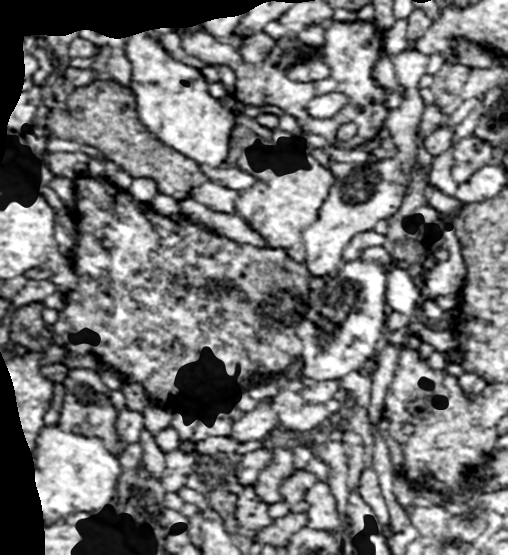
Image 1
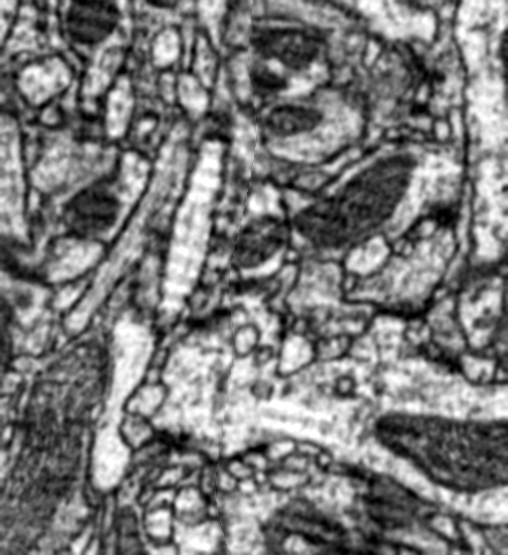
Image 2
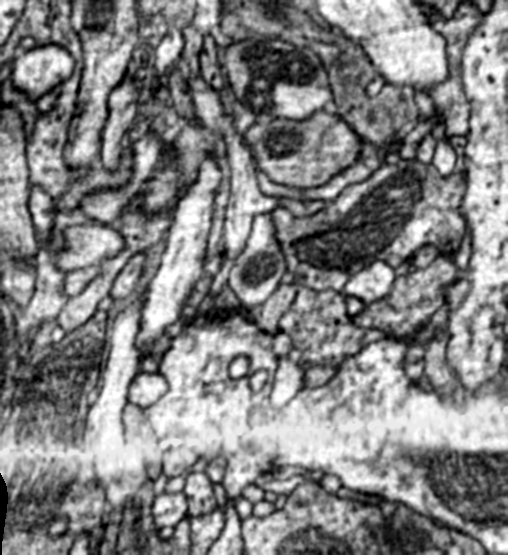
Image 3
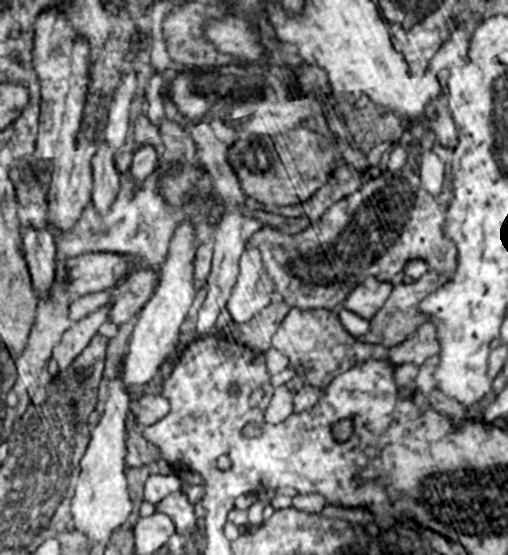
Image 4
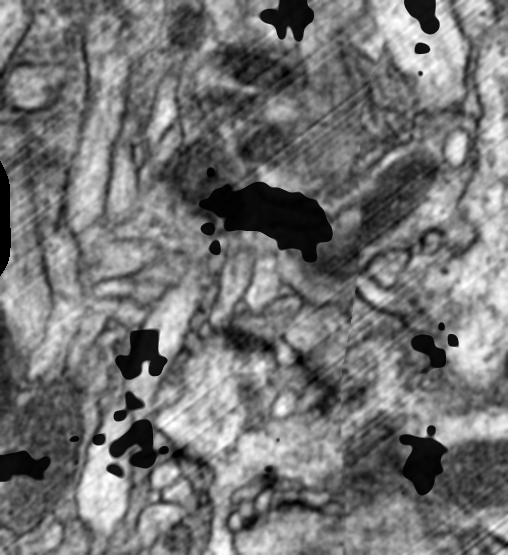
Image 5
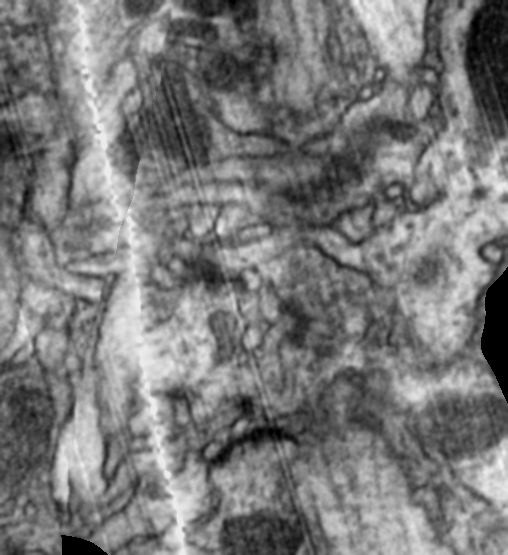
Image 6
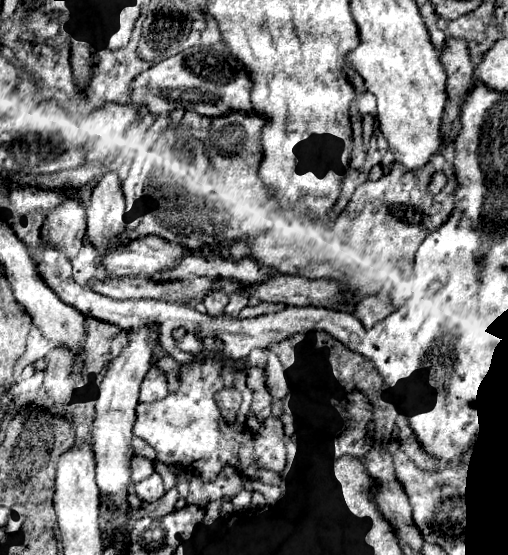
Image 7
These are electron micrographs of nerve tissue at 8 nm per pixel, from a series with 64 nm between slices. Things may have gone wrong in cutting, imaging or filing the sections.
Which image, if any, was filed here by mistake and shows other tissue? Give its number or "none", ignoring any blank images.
1

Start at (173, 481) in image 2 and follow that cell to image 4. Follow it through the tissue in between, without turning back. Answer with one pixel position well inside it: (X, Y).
(157, 490)

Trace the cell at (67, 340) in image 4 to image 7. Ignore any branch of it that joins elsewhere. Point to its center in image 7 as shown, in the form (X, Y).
(59, 367)

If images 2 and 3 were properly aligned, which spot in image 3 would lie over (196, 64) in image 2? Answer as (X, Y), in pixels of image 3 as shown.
(202, 56)

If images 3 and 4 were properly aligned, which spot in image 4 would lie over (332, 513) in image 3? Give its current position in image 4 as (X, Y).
(317, 532)

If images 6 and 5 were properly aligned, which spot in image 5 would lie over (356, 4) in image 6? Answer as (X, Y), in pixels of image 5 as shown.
(397, 48)

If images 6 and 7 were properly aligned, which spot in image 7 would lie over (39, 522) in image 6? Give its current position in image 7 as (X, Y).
(35, 538)

